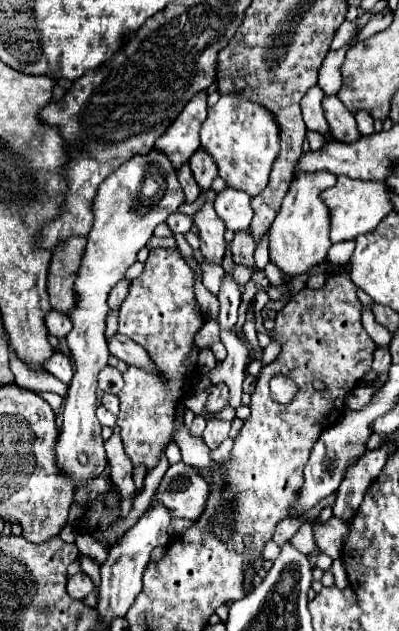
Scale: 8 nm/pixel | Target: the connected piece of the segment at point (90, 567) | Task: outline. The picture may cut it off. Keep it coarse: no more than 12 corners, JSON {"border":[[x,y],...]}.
{"border":[[81,555],[81,571],[99,581],[99,563]]}

